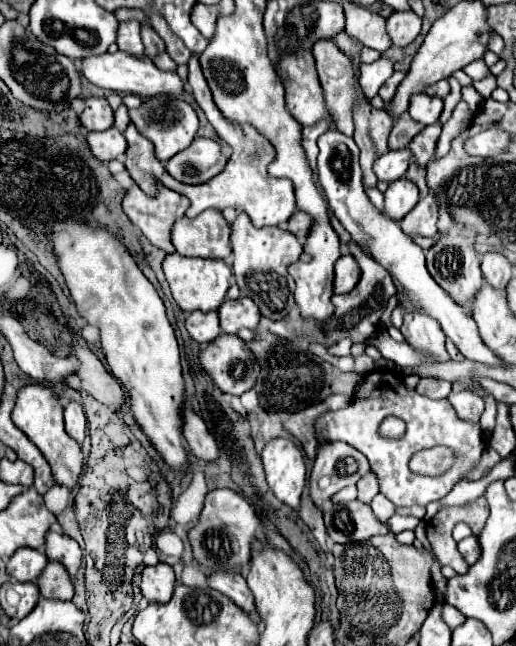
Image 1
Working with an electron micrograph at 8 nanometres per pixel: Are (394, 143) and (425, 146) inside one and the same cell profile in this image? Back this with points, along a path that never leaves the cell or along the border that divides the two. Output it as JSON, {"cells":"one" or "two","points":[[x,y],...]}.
{"cells":"two","points":[[408,148],[409,143],[411,143],[411,141],[413,140],[413,137],[415,137],[415,135],[418,135],[424,129],[424,126]]}

